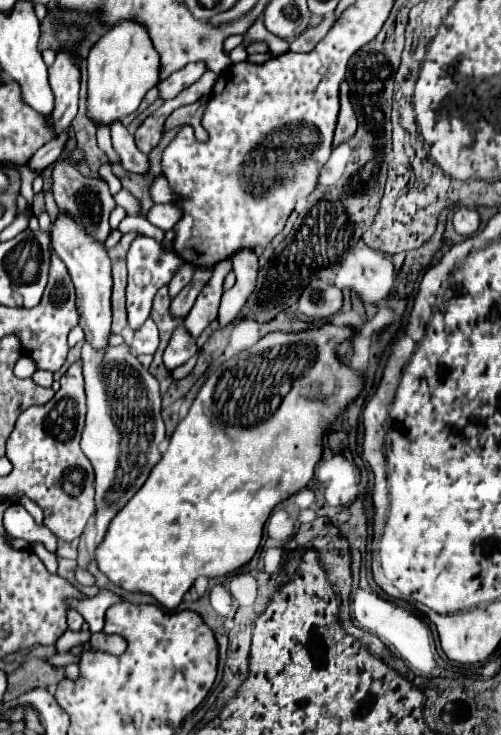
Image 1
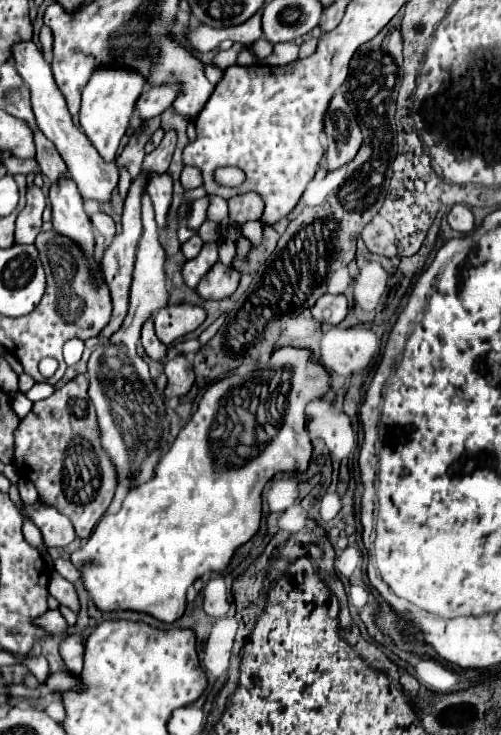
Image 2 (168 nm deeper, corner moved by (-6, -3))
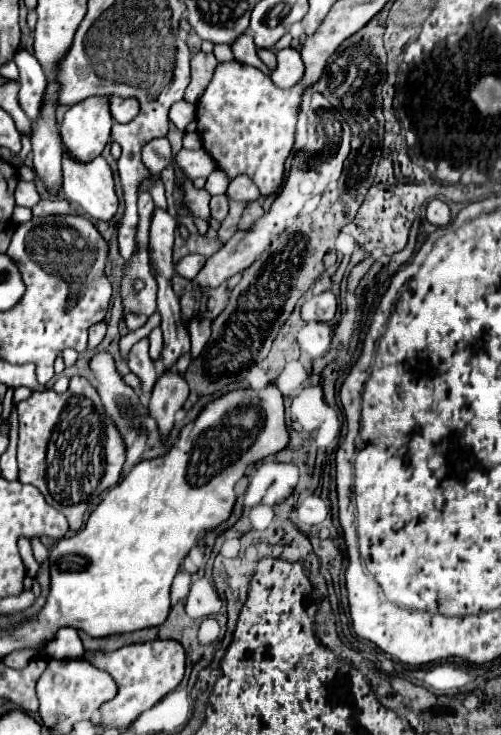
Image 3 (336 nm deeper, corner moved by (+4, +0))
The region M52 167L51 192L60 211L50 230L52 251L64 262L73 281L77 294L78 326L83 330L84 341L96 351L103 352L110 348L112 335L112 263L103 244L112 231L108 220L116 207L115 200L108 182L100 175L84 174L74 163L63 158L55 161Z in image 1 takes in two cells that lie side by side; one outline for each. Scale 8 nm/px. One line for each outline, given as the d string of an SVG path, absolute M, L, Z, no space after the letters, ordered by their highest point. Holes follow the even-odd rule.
M63 158L55 161L52 167L53 186L51 192L55 197L59 211L69 214L73 221L78 222L78 225L81 225L88 237L104 244L105 239L112 231L108 220L112 210L116 207L108 182L100 175L94 176L90 173L80 172L74 163L70 163Z
M60 212L59 218L52 224L50 234L52 251L64 262L76 290L78 326L83 330L84 341L98 352L108 350L112 335L112 263L108 250L102 243L88 237L81 225L64 212Z

